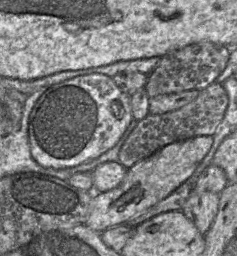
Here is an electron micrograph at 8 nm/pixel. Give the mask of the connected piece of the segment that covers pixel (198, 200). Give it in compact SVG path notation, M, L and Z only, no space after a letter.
M194 190L186 200L182 212L205 235L218 213L220 194L214 192L196 193Z

